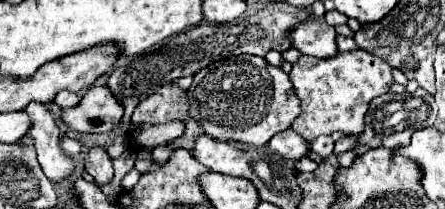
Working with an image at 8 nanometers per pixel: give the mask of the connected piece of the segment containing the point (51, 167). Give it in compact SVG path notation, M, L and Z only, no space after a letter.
M28 105L28 115L32 117L30 137L34 139L34 147L38 153L38 163L44 175L54 183L60 185L74 173L74 161L60 149L60 127L54 121L52 113L40 105Z

